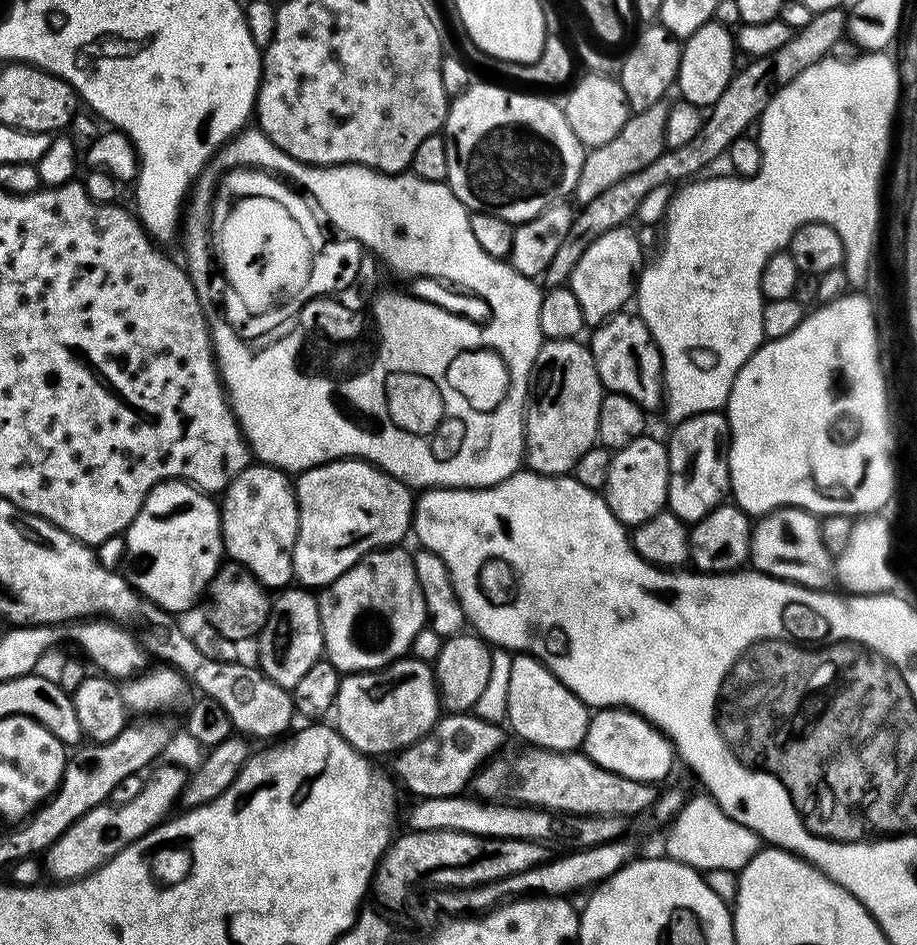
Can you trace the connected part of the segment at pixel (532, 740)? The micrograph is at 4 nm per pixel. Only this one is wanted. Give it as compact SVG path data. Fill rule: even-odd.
M515 653L508 677L505 719L523 743L554 752L568 752L577 751L583 745L591 711L545 667L543 661L528 653Z

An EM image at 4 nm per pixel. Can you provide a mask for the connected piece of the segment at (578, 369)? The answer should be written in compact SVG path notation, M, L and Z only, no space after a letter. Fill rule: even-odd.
M543 342L531 368L524 415L525 465L541 476L569 475L578 459L597 443L599 407L606 389L598 378L591 347L581 342Z

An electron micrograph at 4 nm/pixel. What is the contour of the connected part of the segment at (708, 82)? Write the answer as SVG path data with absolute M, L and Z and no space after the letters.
M713 18L698 26L698 30L694 30L694 34L690 34L683 41L680 50L680 69L675 83L678 92L680 88L679 95L701 110L718 102L718 98L722 98L722 90L726 90L737 71L736 56L738 57L738 49L733 29L729 25L719 24Z

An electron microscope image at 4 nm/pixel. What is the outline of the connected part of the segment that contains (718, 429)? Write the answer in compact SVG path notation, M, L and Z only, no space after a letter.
M723 411L703 412L679 421L672 437L667 437L668 502L667 511L685 522L701 520L712 508L725 503L732 483L728 465L730 433L728 418Z

